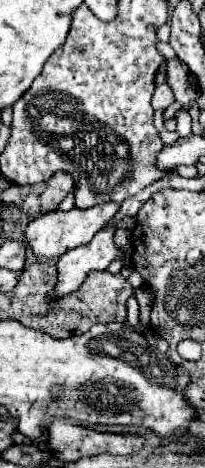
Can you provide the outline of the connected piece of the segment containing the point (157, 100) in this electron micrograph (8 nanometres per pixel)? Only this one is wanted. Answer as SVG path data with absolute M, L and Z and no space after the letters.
M161 84L161 86L155 88L155 92L153 92L153 100L151 100L153 110L169 108L173 102L175 102L175 96L173 96L173 90L169 88L169 84Z

